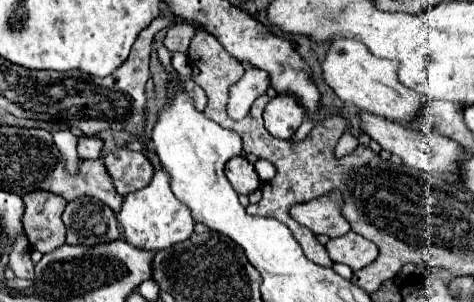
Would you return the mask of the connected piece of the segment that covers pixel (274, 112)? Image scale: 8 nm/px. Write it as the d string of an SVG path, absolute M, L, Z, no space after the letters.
M278 94L272 98L264 110L266 130L282 140L292 138L294 130L302 124L306 116L304 106L292 94Z

